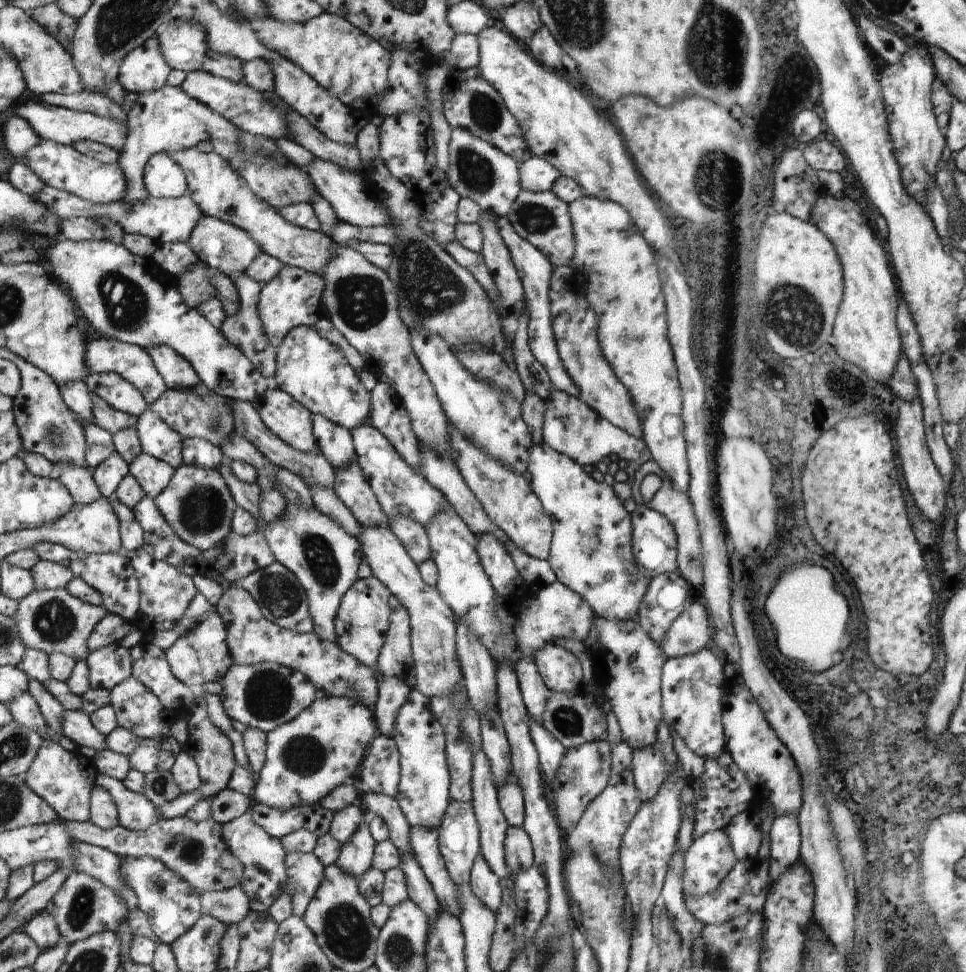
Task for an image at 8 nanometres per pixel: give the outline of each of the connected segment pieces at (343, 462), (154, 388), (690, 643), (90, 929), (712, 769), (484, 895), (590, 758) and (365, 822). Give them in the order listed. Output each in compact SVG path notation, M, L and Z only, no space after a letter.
M314 414L313 430L314 437L317 438L318 452L333 465L335 470L348 468L357 462L357 451L349 429L334 424L322 414Z
M114 338L93 339L89 351L86 352L85 362L89 373L115 373L124 377L140 390L148 404L153 404L156 400L161 399L168 390L164 378L158 373L156 365L153 363L153 358L146 353L146 349L140 346L119 342Z
M694 601L672 622L662 639L661 649L667 657L696 654L708 646L712 625L705 605Z
M77 871L69 874L56 895L47 903L45 910L52 912L52 918L58 926L60 935L70 943L89 939L90 936L102 932L116 933L120 925L125 922L129 911L124 899L112 888L108 888L100 880L88 874Z
M727 750L716 758L707 760L703 769L700 778L690 782L695 796L694 833L700 834L700 837L705 833L724 829L734 816L750 808L752 800L760 796L760 793L750 786L750 781L736 766Z
M478 854L469 882L473 893L494 913L498 912L502 902L499 880L500 877L489 867L485 856Z
M609 740L589 742L565 752L565 758L553 780L555 788L550 786L554 791L555 815L563 831L569 832L574 828L588 808L588 804L606 788L610 776L610 759Z
M364 811L363 819L357 826L357 831L348 842L341 845L337 864L342 870L354 878L359 879L373 864L376 854L377 841L373 839L369 828L372 814Z

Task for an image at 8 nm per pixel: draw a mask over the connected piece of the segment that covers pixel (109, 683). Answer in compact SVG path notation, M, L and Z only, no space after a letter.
M120 643L108 644L86 656L89 682L92 689L112 691L114 686L124 682L132 675L130 648Z

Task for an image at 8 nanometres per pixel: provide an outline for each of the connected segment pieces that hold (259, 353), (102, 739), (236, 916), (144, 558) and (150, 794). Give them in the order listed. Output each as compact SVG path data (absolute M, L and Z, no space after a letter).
M237 274L232 279L234 280L234 285L237 286L240 306L238 306L236 314L227 316L220 330L230 344L236 346L248 360L252 361L261 370L262 376L268 380L268 387L276 388L277 385L272 380L276 371L275 348L268 342L268 338L266 338L264 326L262 326L262 320L260 320L257 311L259 295L261 294L263 285L244 274Z
M81 710L66 711L62 716L62 734L79 748L92 748L94 752L106 750L106 736L94 727L90 715Z
M238 886L201 893L201 914L217 918L226 926L240 924L250 912L249 896Z
M144 548L137 551L125 552L133 564L141 586L141 612L142 618L150 622L150 634L156 631L170 630L174 624L184 616L190 602L198 594L192 577L186 576L180 569L174 568L168 562L155 560Z
M155 771L145 775L145 791L143 794L156 808L164 807L174 798L178 798L181 793L182 790L176 784L172 772Z

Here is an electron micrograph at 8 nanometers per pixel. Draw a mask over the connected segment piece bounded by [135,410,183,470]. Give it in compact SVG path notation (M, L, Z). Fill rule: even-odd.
M147 410L144 415L138 417L135 428L141 438L142 453L165 461L175 470L182 466L183 438L166 422L156 417L152 410Z

